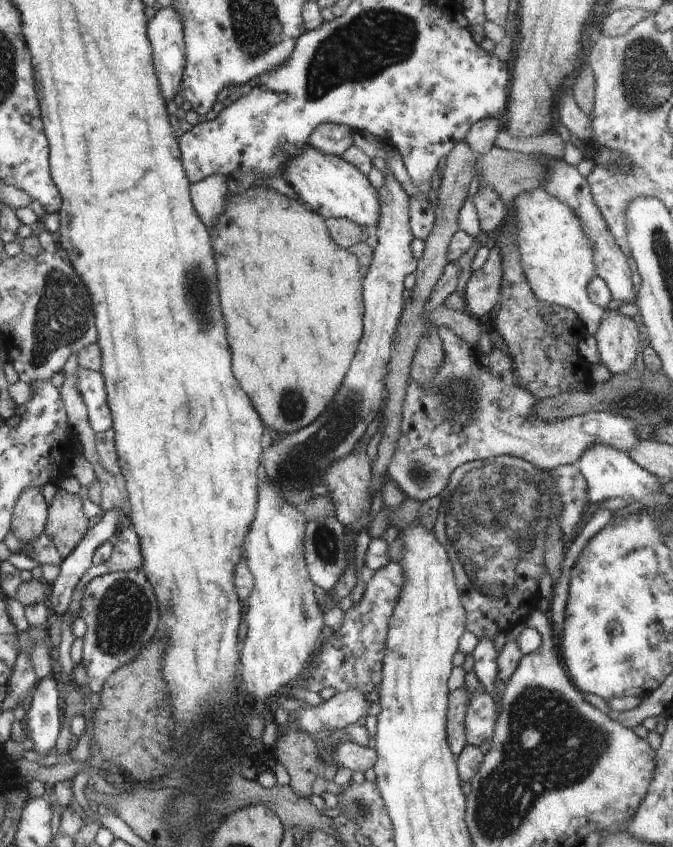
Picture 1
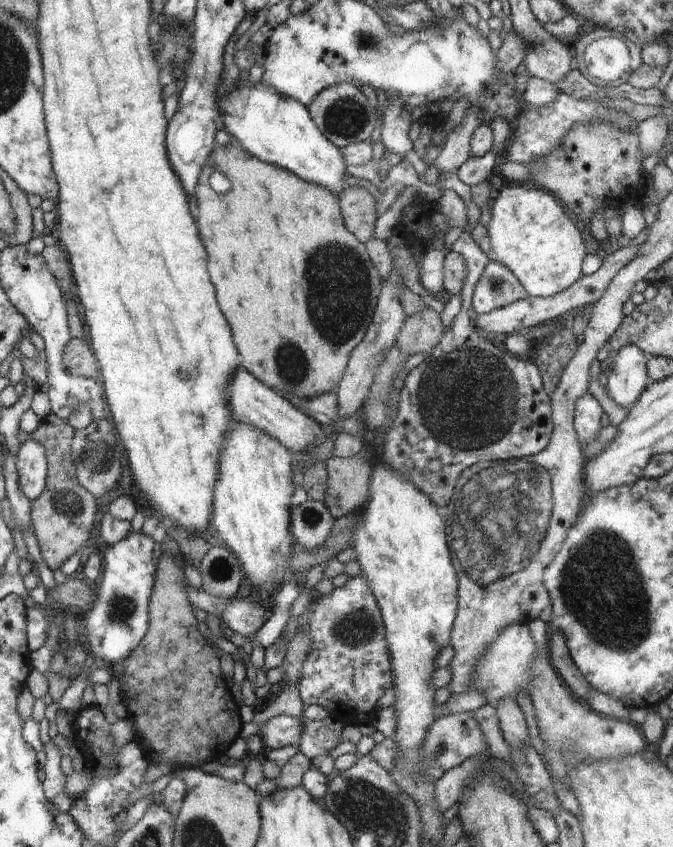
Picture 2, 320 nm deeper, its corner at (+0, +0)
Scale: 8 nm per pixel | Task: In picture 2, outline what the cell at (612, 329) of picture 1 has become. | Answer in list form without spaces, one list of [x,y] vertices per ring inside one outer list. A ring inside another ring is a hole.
[[[637,346],[621,348],[602,382],[608,396],[618,405],[629,409],[652,382],[647,373],[648,356]]]

